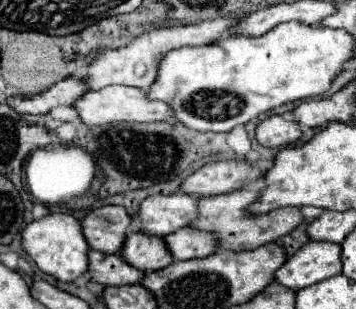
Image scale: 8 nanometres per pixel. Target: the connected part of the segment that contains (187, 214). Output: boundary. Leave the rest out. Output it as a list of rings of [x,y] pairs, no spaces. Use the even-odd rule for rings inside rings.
[[[155,194],[141,202],[137,218],[145,234],[167,236],[179,228],[191,226],[199,214],[199,196],[193,194]]]

